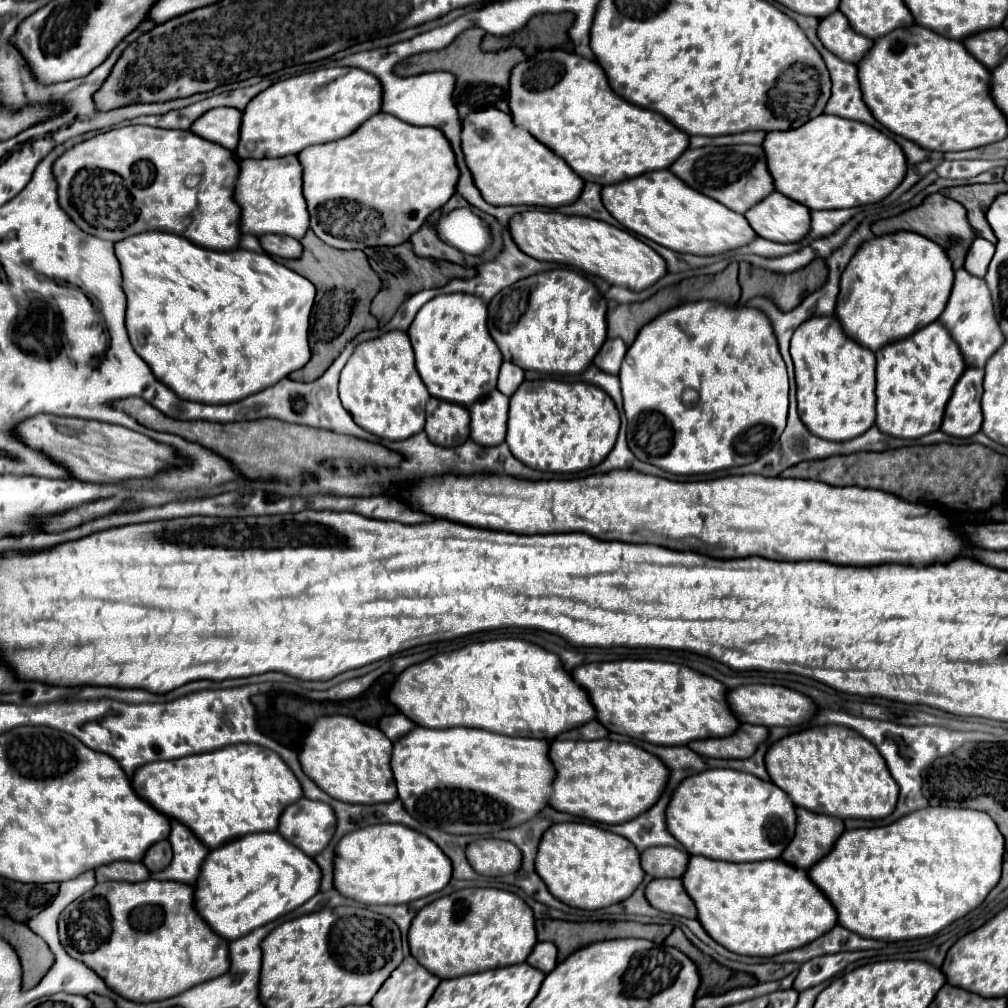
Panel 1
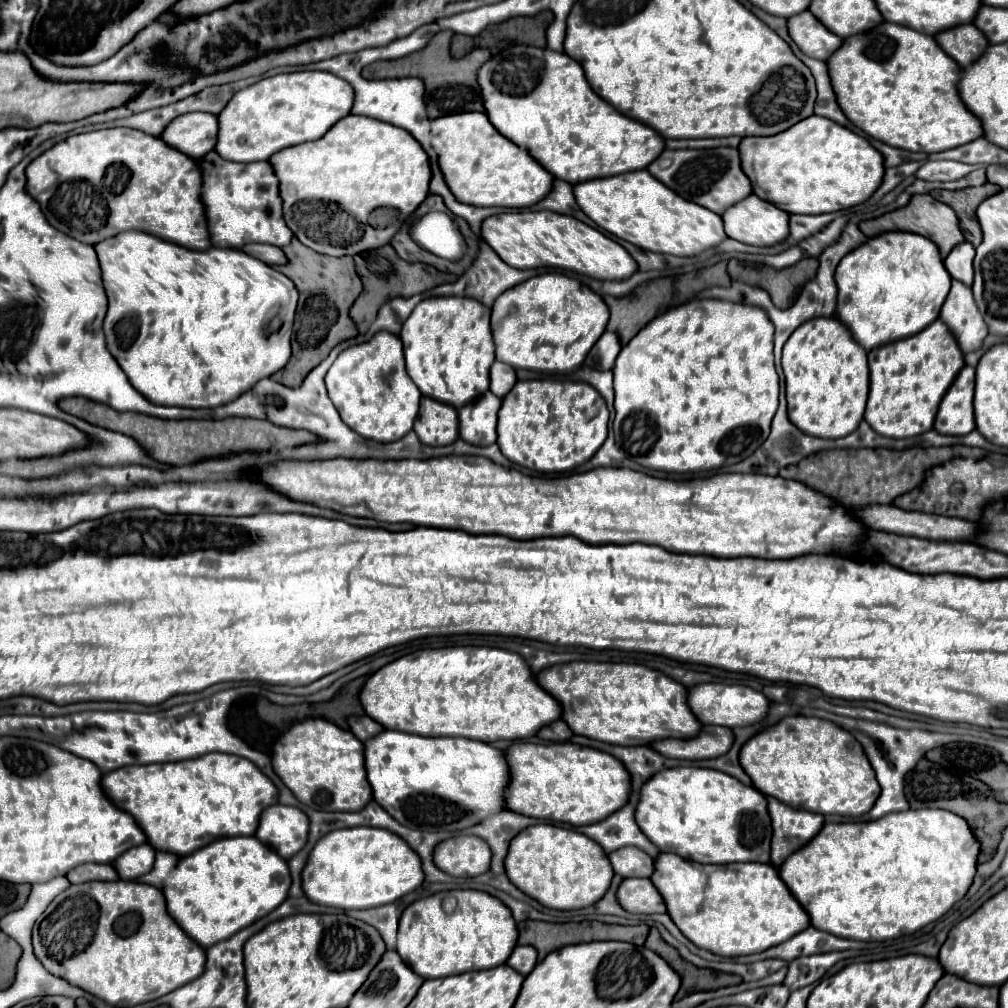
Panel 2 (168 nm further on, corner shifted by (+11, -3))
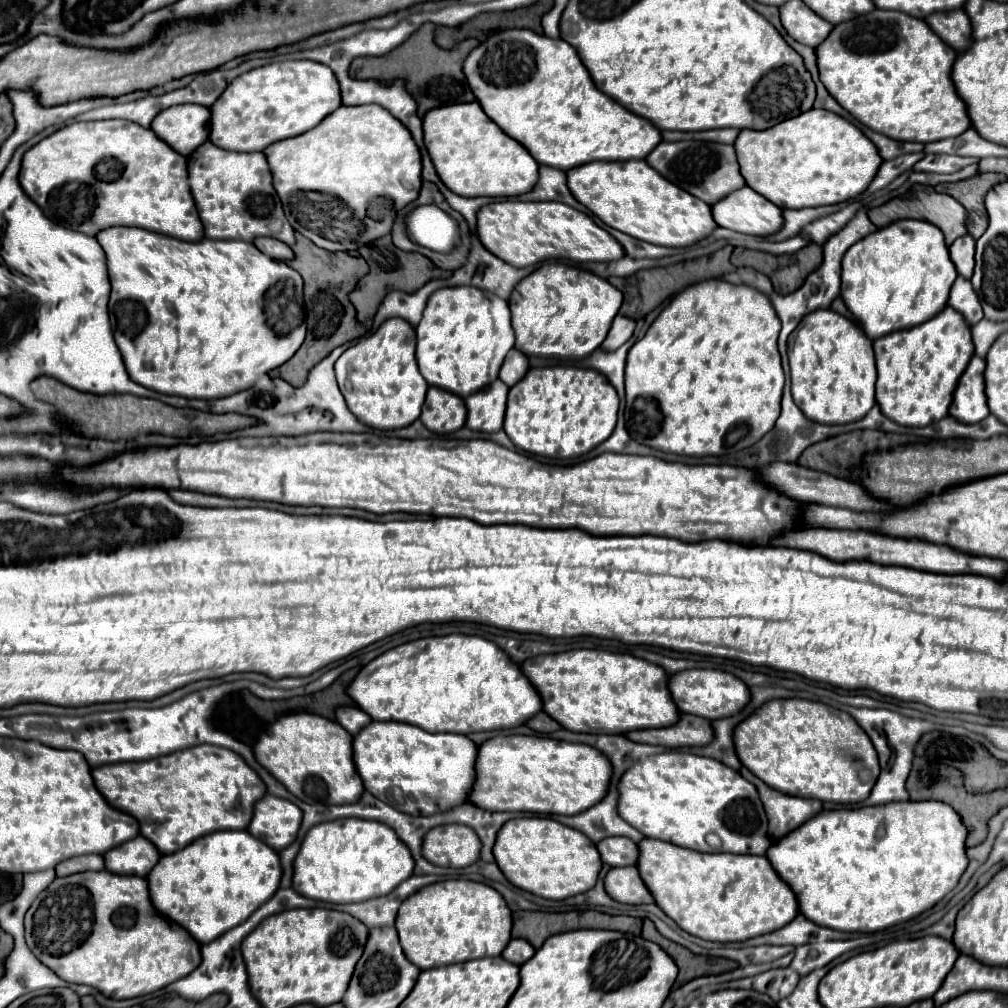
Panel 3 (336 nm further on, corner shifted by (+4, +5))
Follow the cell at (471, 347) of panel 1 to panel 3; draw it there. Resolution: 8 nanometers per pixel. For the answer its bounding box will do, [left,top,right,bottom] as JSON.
[417,286,513,398]

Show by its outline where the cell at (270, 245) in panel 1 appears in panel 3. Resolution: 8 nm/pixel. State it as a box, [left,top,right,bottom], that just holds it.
[253,238,293,262]

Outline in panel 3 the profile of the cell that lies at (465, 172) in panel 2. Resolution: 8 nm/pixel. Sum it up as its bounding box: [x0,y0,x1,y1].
[423,102,539,196]

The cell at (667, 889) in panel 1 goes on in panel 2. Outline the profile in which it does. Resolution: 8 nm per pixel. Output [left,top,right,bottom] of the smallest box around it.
[618,878,666,914]

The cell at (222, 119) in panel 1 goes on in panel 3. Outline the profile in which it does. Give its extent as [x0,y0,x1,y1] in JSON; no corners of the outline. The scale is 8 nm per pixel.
[151,104,209,156]

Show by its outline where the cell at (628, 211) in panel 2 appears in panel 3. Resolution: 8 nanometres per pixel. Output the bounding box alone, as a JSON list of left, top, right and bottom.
[567,160,717,248]

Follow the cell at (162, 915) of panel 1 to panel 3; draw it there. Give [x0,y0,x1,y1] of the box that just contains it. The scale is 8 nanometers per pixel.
[25,870,199,1000]

